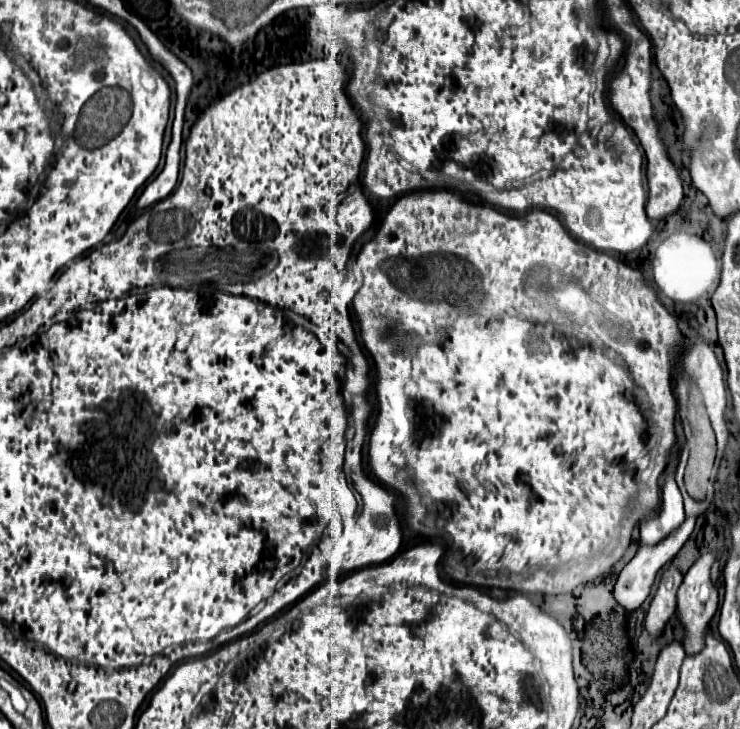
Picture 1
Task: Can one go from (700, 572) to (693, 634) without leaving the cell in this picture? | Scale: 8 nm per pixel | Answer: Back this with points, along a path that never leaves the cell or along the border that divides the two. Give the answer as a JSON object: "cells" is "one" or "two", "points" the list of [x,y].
{"cells":"one","points":[[688,618]]}

